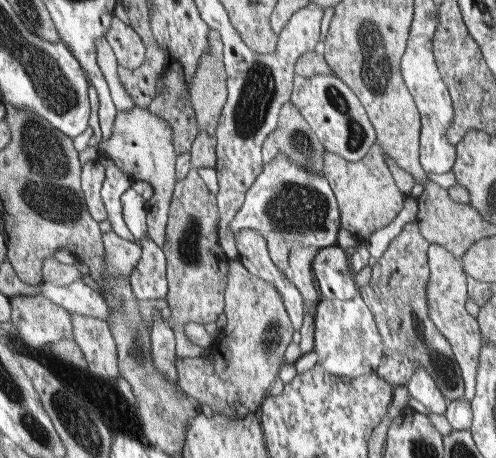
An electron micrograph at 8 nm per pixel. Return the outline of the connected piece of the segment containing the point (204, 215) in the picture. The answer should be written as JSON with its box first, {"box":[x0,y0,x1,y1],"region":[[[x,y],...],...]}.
{"box":[162,170,232,358],"region":[[[195,170],[175,181],[162,249],[167,262],[169,289],[166,298],[175,335],[175,350],[180,358],[201,357],[204,352],[200,345],[193,344],[188,336],[184,336],[184,325],[216,323],[225,307],[225,288],[232,255],[221,246],[223,235],[217,233],[218,220],[217,196]]]}

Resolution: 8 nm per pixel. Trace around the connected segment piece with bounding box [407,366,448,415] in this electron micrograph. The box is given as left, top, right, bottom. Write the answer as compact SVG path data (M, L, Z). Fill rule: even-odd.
M420 366L418 372L409 380L407 388L410 392L410 397L418 400L418 402L430 409L432 413L445 414L448 402L441 394L436 383L434 383L432 372L426 372Z

